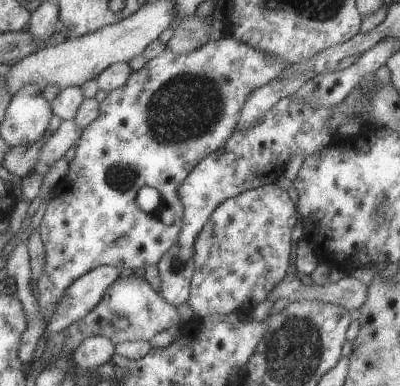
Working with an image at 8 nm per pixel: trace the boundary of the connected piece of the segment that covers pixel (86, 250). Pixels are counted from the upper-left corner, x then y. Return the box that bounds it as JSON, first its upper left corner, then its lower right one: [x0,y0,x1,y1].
[31,32,289,321]

